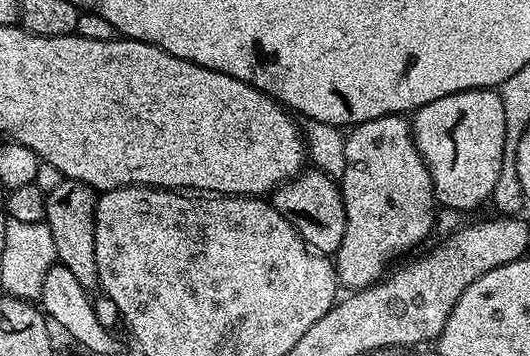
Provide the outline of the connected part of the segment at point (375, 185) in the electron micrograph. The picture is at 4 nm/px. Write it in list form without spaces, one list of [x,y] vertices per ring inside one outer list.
[[[389,114],[368,120],[353,127],[345,140],[346,163],[340,185],[346,227],[336,255],[336,269],[339,283],[353,292],[373,286],[391,269],[393,258],[420,245],[434,226],[436,230],[436,199],[432,176],[414,143],[409,117]]]

